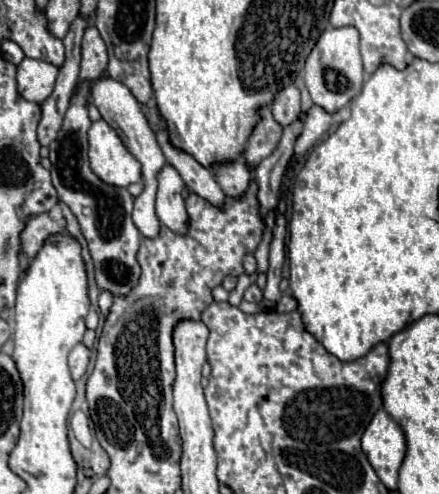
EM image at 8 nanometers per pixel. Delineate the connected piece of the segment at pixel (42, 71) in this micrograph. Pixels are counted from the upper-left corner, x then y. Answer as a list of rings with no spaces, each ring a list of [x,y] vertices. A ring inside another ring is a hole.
[[[25,57],[17,67],[17,89],[27,101],[43,103],[55,87],[55,75],[59,69],[41,59]]]

